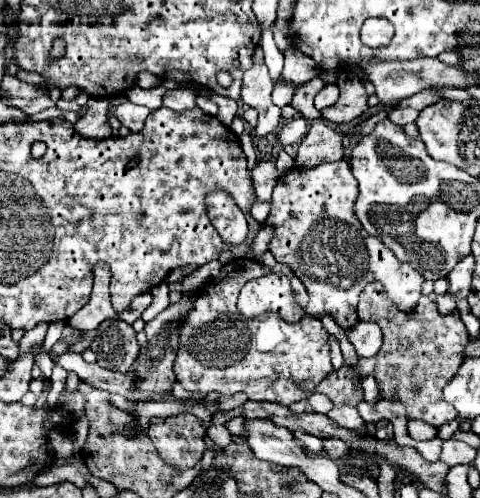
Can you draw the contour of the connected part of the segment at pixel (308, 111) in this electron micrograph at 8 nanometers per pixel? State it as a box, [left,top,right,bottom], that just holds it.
[292,77,324,121]

